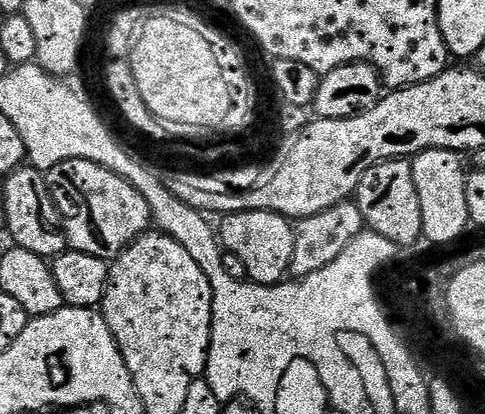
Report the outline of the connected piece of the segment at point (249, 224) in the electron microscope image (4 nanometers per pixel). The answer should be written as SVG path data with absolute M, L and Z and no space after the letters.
M246 209L239 213L229 213L218 225L218 240L227 252L238 255L246 263L249 278L258 285L279 285L289 276L291 260L294 257L295 228L287 217Z

